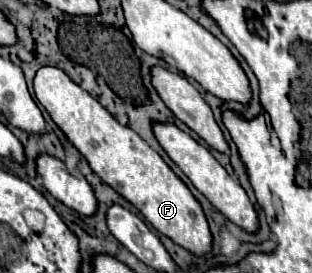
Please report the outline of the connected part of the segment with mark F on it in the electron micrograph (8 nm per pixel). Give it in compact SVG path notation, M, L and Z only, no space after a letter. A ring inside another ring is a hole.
M42 67L34 77L34 91L40 105L50 113L74 147L86 157L92 171L118 195L132 203L144 219L176 245L202 257L212 251L212 233L202 205L168 167L168 163L132 129L120 125L92 95L78 87L58 67Z

